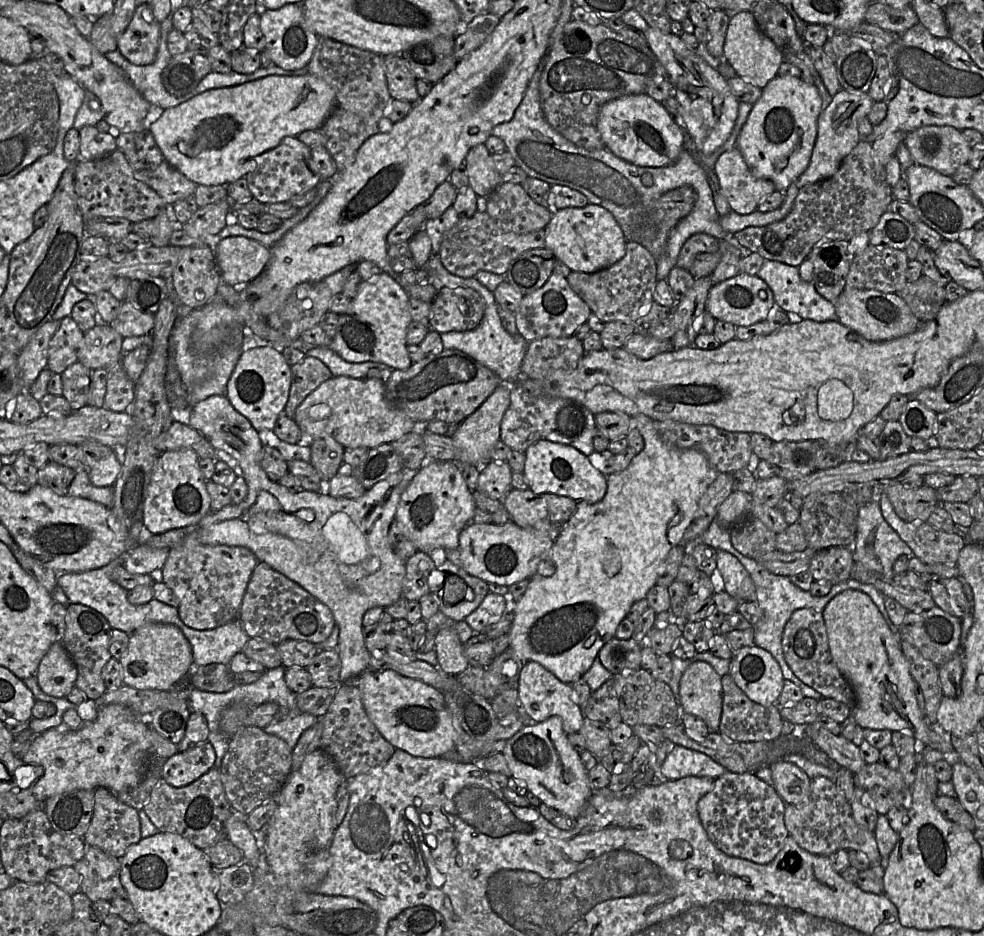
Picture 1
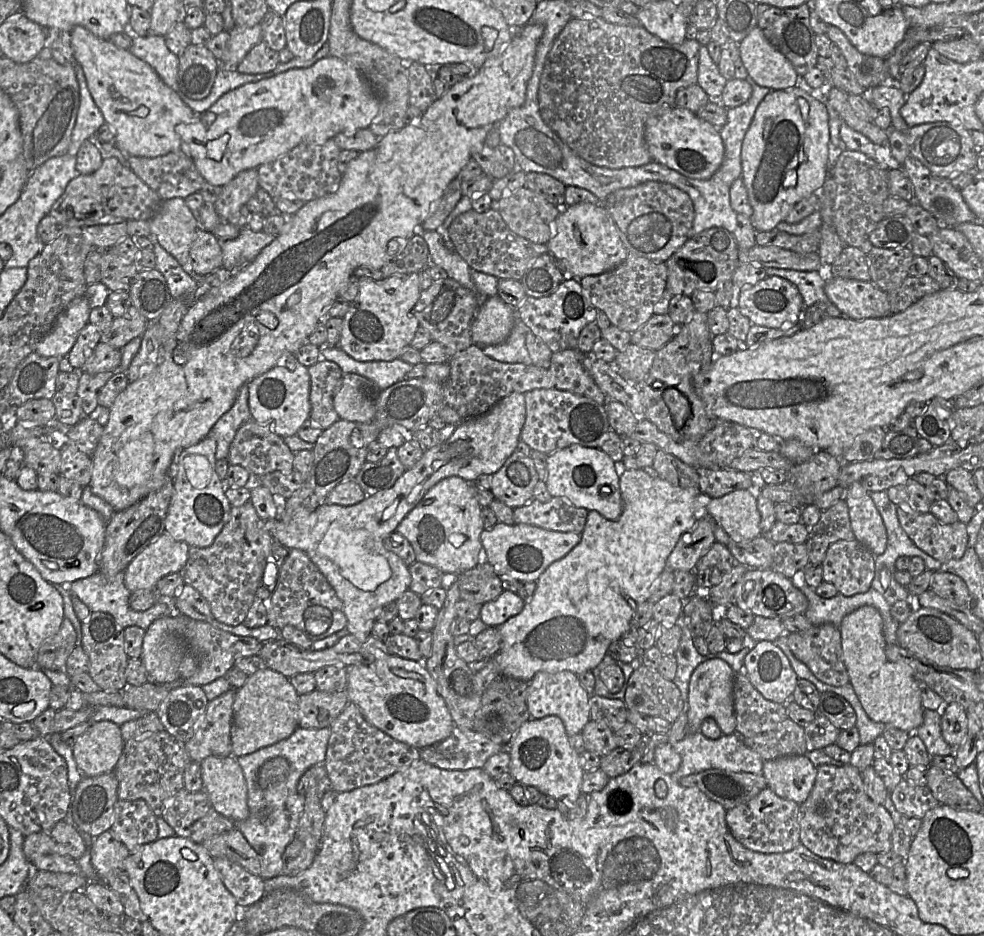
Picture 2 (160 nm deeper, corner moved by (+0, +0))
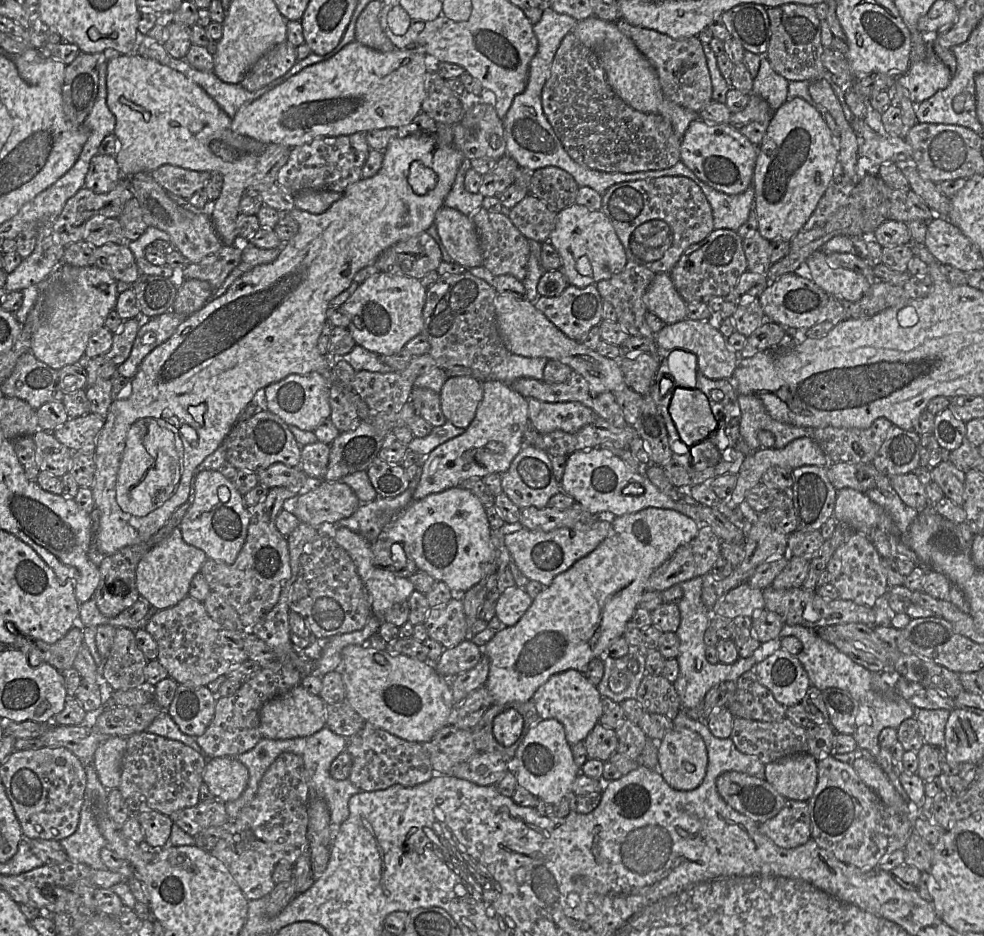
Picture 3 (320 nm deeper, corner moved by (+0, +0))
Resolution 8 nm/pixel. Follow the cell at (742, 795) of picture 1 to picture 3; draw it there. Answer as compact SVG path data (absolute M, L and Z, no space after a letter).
M788 799L776 816L759 824L759 830L781 848L804 845L811 839L808 802Z

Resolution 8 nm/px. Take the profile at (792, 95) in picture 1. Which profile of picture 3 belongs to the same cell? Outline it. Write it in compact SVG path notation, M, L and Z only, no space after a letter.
M787 100L774 111L758 147L753 186L758 232L768 241L793 239L814 212L836 173L839 150L821 113L806 100Z

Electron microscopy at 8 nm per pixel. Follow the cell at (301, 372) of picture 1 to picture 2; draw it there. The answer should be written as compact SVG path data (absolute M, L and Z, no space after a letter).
M320 360L308 367L310 375L309 420L315 421L324 430L339 420L334 409L334 396L339 390L344 372L334 362Z

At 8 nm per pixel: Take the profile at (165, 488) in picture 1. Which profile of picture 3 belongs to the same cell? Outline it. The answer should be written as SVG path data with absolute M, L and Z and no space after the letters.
M203 470L195 474L193 495L193 502L178 526L183 540L201 549L210 559L233 564L245 543L250 522L243 495L229 479L216 470Z

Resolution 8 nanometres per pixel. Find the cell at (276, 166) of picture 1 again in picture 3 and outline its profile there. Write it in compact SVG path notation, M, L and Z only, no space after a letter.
M363 132L315 139L291 149L287 163L278 172L276 184L293 195L304 191L343 193L350 185L362 179L362 169L369 152L366 133Z

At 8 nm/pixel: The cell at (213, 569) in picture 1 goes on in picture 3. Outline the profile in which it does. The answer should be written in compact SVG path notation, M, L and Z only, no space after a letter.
M302 485L269 489L265 499L247 507L250 515L247 537L235 562L228 565L207 558L200 569L199 573L210 590L226 599L246 628L250 629L275 606L285 582L291 578L287 539L277 529L275 520L284 509L285 502L297 497L304 490Z

